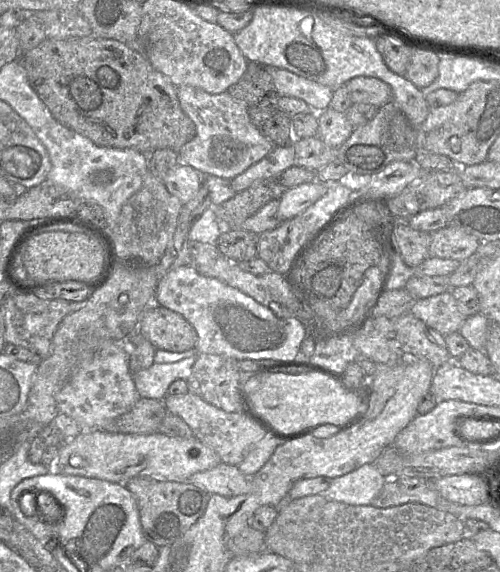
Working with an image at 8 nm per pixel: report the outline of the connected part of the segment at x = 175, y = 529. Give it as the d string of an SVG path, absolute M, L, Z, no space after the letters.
M135 477L125 484L136 499L141 527L146 540L157 547L170 546L205 513L210 493L188 482Z

